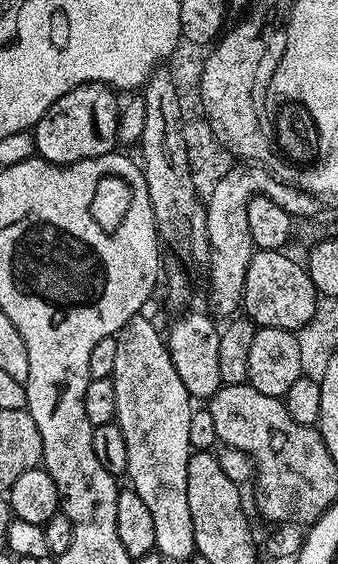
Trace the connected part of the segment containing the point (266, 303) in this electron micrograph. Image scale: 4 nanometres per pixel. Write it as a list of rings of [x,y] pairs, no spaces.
[[[256,249],[253,252],[252,258],[250,259],[250,267],[246,267],[246,287],[244,288],[244,299],[242,302],[242,313],[243,316],[247,317],[249,321],[252,322],[253,325],[261,328],[261,329],[290,329],[293,331],[300,330],[304,324],[310,322],[311,317],[315,313],[318,294],[316,288],[314,287],[314,283],[310,279],[310,275],[308,274],[307,268],[303,264],[300,265],[295,261],[292,257],[287,257],[287,252],[278,250],[278,249]]]

